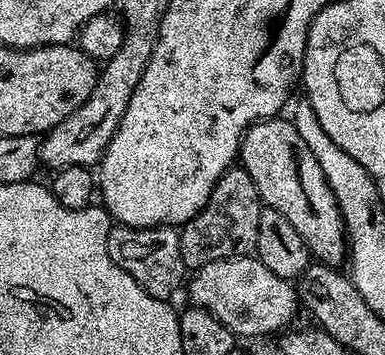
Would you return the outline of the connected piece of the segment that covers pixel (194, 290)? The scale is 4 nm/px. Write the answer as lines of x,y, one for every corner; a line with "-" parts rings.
255,256
214,260
214,264
206,264
202,269
195,271
191,278
187,283
191,301
214,315
234,336
240,337
240,334
244,338
260,338
263,334
276,336
295,323
292,321
296,318
296,310
298,311
297,287
287,278
274,276
274,272
270,272
270,268
266,268
266,264
262,264

